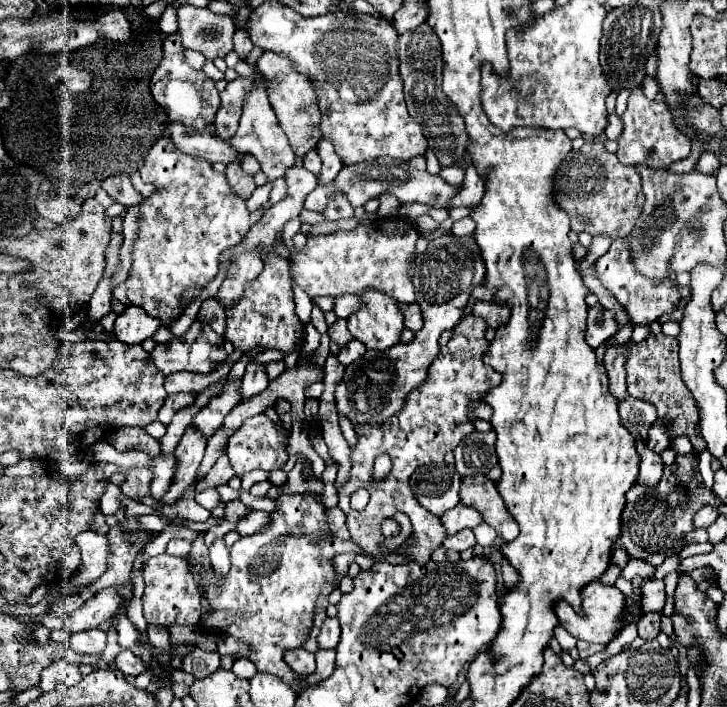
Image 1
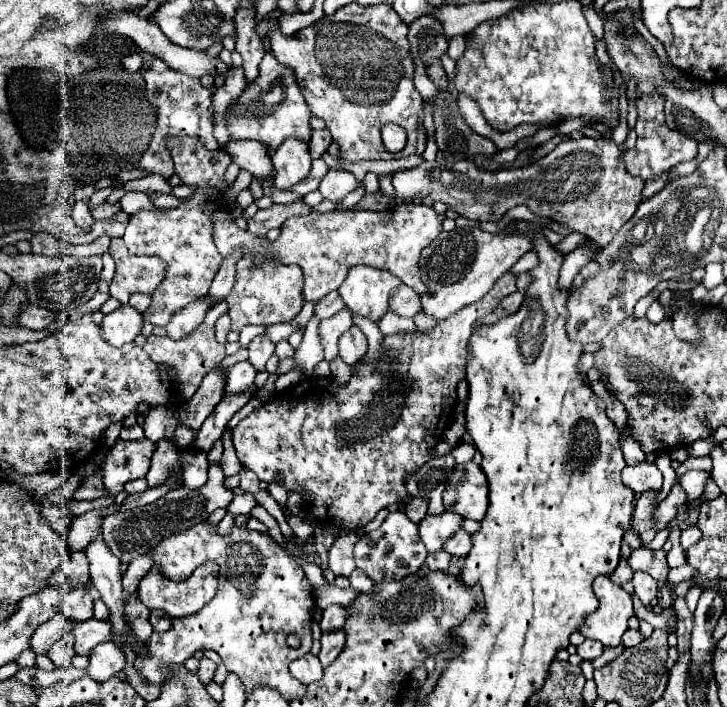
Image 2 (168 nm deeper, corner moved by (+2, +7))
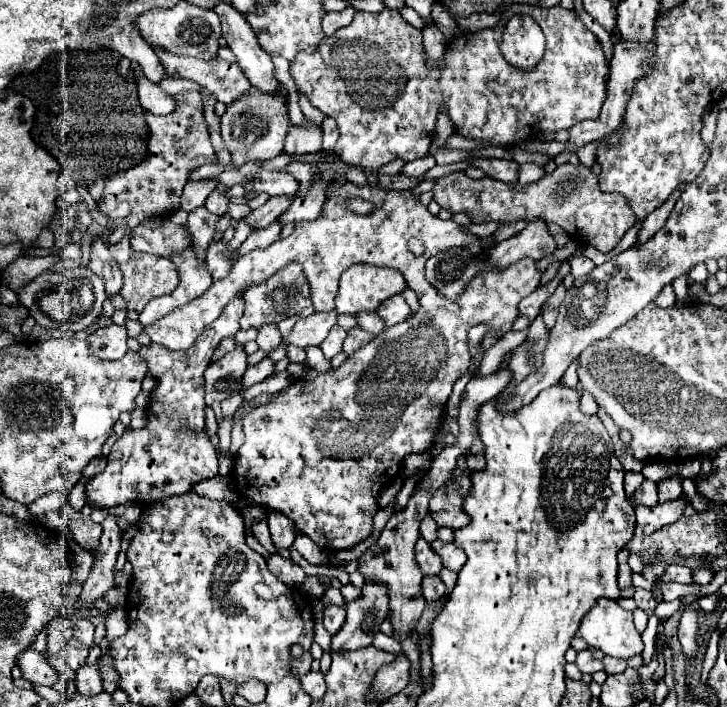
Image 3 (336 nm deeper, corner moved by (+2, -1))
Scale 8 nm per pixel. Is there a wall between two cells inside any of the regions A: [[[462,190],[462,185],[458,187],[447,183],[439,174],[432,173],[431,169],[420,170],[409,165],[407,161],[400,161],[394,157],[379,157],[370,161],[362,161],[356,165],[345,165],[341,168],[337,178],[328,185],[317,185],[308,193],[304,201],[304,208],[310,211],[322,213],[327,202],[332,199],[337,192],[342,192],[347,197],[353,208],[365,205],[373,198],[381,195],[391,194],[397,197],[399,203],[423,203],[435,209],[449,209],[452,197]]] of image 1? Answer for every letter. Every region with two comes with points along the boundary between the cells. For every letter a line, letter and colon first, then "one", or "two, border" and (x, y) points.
A: one

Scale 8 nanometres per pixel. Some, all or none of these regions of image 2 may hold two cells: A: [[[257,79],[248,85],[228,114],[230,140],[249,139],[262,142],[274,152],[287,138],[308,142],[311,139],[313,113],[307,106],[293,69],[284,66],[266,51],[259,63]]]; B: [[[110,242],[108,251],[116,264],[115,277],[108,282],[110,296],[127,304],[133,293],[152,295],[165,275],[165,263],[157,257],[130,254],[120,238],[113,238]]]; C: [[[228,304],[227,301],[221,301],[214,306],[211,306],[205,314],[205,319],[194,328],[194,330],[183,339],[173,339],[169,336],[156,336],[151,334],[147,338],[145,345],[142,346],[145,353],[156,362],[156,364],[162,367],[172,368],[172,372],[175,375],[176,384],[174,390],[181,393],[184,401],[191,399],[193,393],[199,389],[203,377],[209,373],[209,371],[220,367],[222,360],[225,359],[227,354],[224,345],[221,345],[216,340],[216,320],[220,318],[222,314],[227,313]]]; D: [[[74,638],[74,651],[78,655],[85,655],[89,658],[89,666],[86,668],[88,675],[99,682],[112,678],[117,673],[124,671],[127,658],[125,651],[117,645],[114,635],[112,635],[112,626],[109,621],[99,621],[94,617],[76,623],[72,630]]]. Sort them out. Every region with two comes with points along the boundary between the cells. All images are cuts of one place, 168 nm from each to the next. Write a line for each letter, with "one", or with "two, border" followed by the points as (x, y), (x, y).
A: one
B: one
C: one
D: two, border (114, 640), (103, 641), (89, 656)

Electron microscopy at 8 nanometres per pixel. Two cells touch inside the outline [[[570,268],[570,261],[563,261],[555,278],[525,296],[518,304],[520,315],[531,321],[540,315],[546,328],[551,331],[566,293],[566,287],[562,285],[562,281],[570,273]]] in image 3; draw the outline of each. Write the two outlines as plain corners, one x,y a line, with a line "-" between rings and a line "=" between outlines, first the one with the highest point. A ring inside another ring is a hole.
563,261
555,278
538,286
531,294
528,294
519,302
520,315
527,317
527,319
533,321
537,315
540,315
541,307
548,298
553,295
556,288
562,285
563,278
570,273
570,261
=
563,285
558,286
553,295
545,301
541,307
540,317
545,323
548,330
552,330
553,325
556,323
558,309
566,293
566,287

